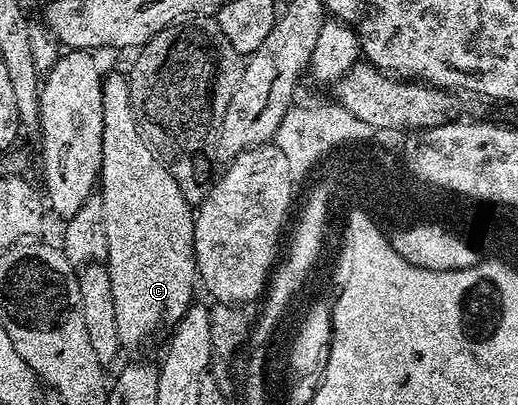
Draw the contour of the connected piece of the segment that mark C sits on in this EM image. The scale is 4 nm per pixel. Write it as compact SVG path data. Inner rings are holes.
M120 75L103 76L102 89L102 165L98 193L104 206L104 224L108 238L106 266L110 273L110 289L114 289L114 313L118 320L121 348L136 347L148 339L163 323L175 325L194 302L192 286L197 286L194 241L194 209L182 197L178 181L168 172L160 156L148 146L136 115L132 112L129 80Z

